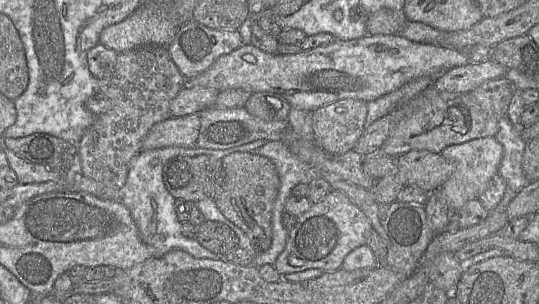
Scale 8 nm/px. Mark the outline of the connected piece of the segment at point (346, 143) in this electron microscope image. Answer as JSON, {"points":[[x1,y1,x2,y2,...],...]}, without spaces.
{"points":[[341,99,312,112,315,142,329,154,341,155,354,149,365,129,367,102]]}

